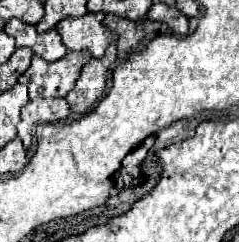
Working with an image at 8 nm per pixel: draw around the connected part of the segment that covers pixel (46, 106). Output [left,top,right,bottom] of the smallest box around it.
[18,99,70,149]

